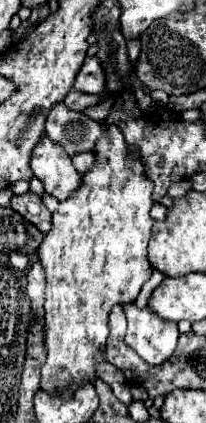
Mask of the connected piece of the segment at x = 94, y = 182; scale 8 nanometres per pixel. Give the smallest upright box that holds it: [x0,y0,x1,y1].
[38,126,154,400]

